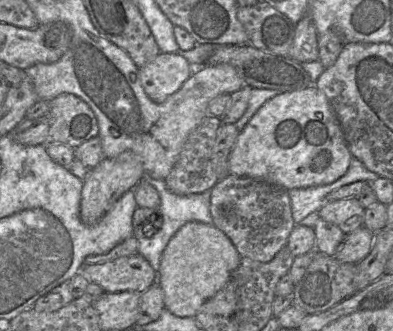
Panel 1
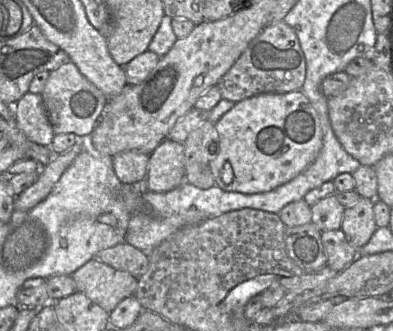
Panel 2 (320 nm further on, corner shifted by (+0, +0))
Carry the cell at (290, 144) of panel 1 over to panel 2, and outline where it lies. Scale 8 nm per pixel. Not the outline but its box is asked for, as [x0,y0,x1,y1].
[211,91,323,194]

